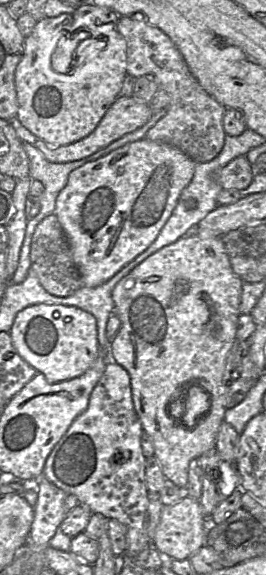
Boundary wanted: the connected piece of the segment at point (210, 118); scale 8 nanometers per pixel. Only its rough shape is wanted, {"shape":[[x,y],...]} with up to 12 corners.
{"shape":[[121,16],[127,74],[167,91],[145,138],[196,163],[225,142],[225,107],[199,84],[173,41]]}

